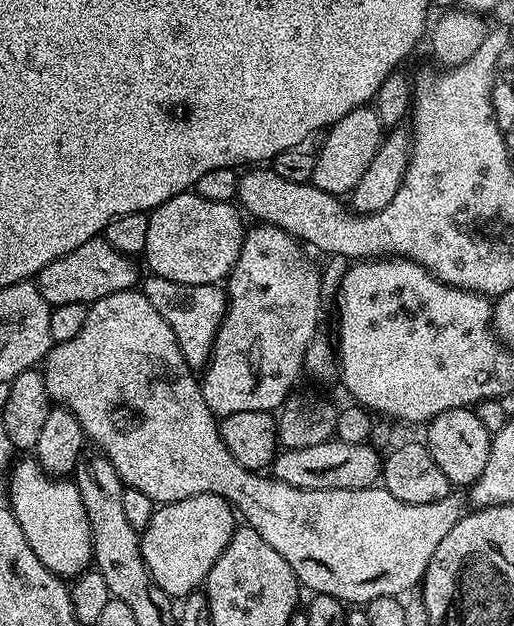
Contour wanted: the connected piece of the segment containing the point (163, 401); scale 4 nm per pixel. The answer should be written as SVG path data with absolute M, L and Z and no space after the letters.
M137 288L116 291L104 299L93 302L88 308L88 319L84 319L84 327L77 333L76 339L68 339L68 343L54 345L46 354L40 372L46 381L46 390L51 402L57 403L61 408L72 411L76 415L83 434L89 440L91 437L98 444L95 446L112 463L112 467L116 467L125 488L144 491L144 495L148 495L148 499L152 499L155 503L179 501L201 493L215 493L225 497L240 514L241 520L254 528L282 556L284 563L288 563L288 567L292 567L298 584L303 590L311 589L309 591L311 594L335 597L337 601L350 607L364 607L372 599L397 597L400 591L415 588L426 574L426 568L432 555L436 555L436 547L440 547L440 539L444 539L444 535L448 535L448 531L452 531L452 527L456 527L456 523L468 509L467 498L465 496L457 497L457 492L454 491L436 503L413 505L396 499L396 495L392 495L385 487L301 489L300 487L292 487L283 481L276 481L273 476L263 475L261 472L246 469L240 463L236 463L236 459L232 459L228 447L224 447L224 439L218 430L219 418L208 407L208 403L204 403L202 386L195 370L190 369L184 355L180 355L180 343L176 343L176 335L172 335L172 327L168 327L168 323L164 323L164 315L160 315L160 311L156 311L156 307L152 307L152 303L148 303L146 296Z

